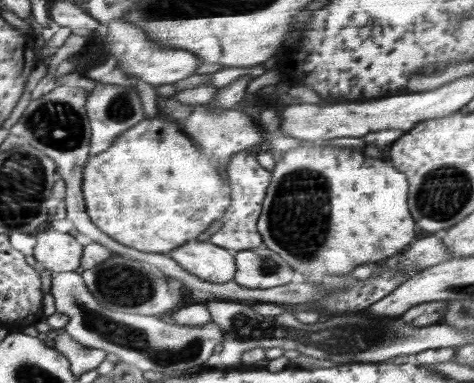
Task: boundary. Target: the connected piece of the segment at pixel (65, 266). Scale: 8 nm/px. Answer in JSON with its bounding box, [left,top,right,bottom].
[33,229,84,275]

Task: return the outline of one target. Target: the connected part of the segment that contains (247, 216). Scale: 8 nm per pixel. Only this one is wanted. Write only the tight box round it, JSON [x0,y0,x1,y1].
[206,150,271,255]

